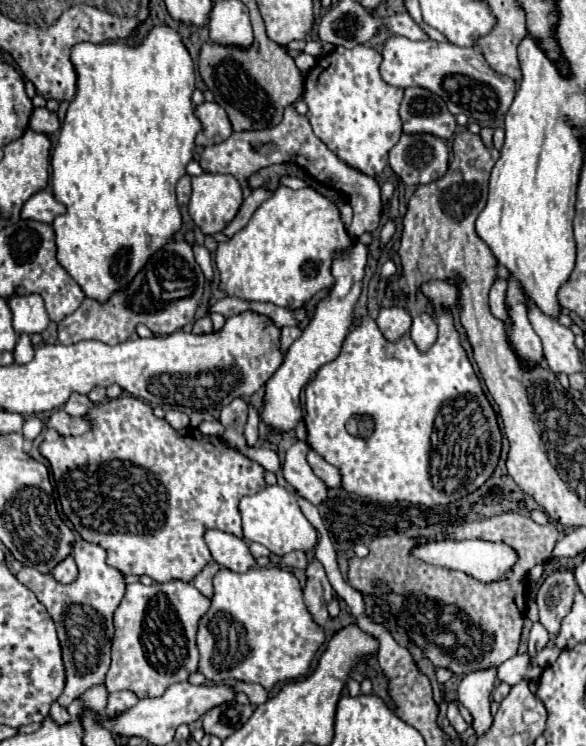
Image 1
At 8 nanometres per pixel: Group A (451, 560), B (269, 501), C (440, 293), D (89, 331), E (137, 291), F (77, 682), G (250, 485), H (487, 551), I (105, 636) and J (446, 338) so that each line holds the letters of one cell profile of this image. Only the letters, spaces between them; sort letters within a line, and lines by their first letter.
A H
B
C J
D E
F I
G

